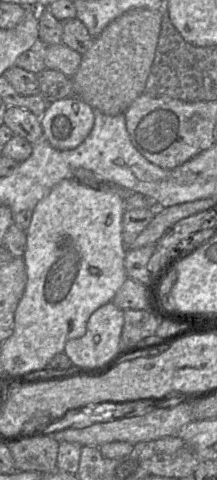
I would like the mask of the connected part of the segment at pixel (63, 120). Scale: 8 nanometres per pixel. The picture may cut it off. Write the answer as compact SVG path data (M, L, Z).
M78 97L49 102L40 118L44 138L57 150L78 147L90 134L95 110Z

